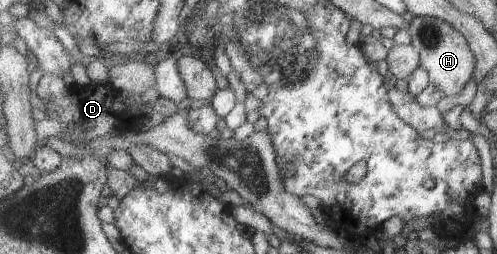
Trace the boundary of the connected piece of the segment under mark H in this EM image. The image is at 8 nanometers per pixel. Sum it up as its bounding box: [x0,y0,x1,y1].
[408,16,477,96]

